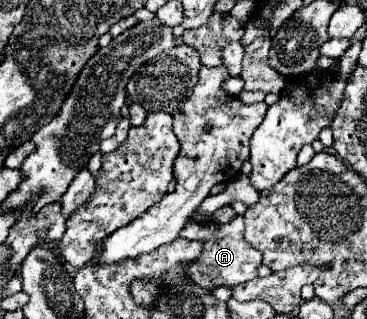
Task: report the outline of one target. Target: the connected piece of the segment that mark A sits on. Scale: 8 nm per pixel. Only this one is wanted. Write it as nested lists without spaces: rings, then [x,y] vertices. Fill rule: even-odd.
[[[237,215],[227,225],[221,225],[215,221],[211,221],[211,223],[187,223],[181,229],[179,237],[199,239],[205,243],[201,257],[189,265],[189,277],[193,281],[197,281],[197,285],[201,285],[205,289],[215,289],[221,285],[235,287],[239,283],[245,283],[245,281],[251,281],[257,277],[257,267],[261,265],[263,255],[261,255],[261,251],[257,251],[249,243],[245,243],[243,227],[245,227],[243,217]]]

